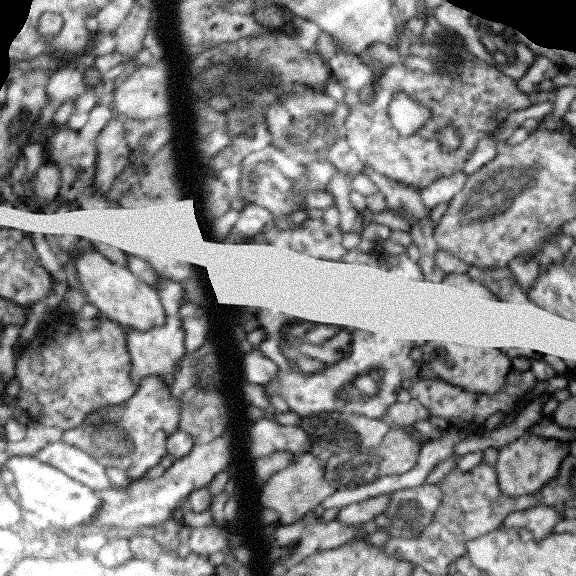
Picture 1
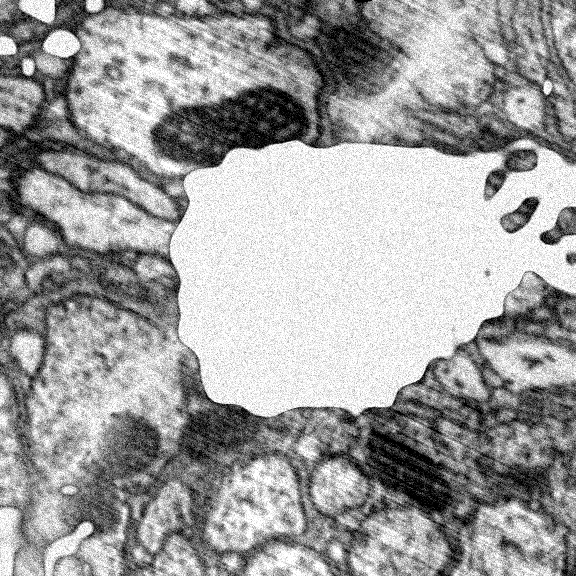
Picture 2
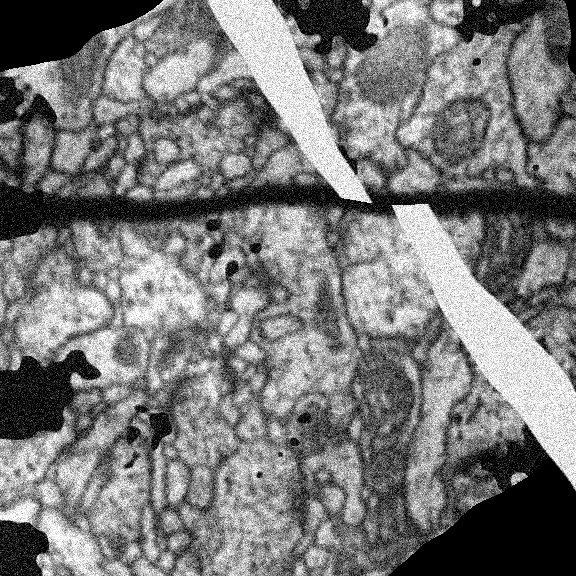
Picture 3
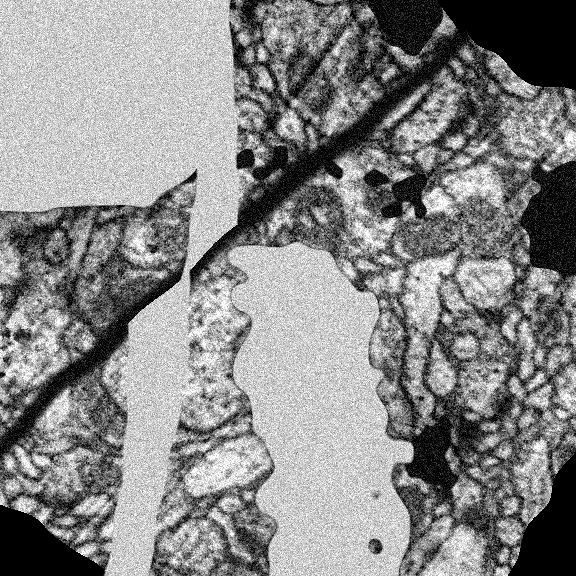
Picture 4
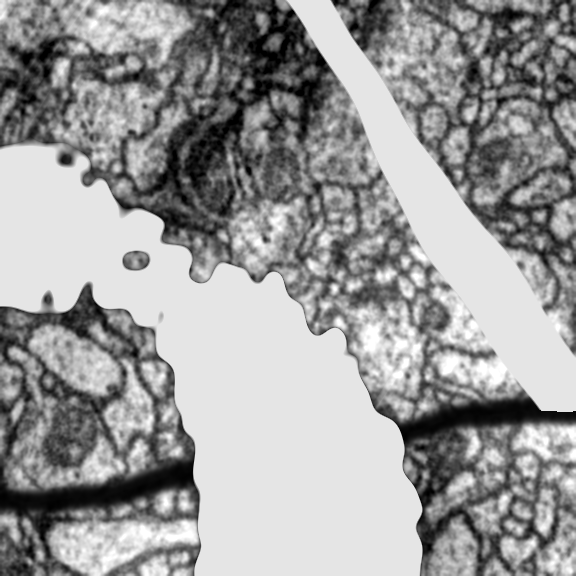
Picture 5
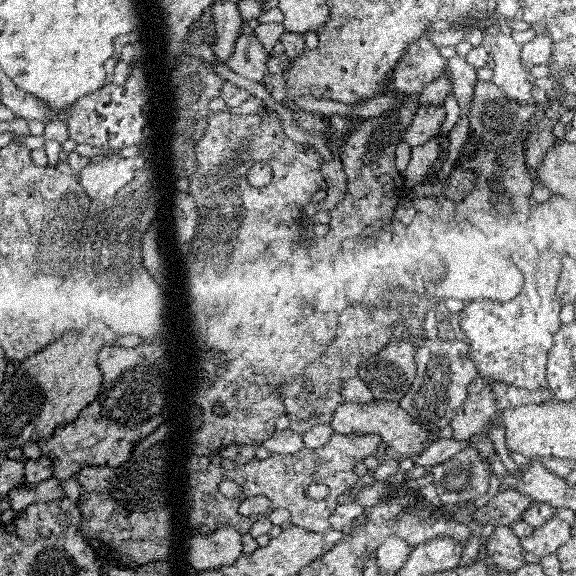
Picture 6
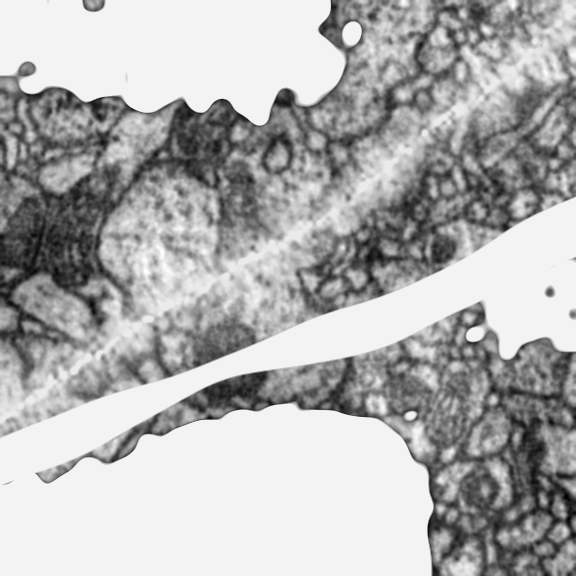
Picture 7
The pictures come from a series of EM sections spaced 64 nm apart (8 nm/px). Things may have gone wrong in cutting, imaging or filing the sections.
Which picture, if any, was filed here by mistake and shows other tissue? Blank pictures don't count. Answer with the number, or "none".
2

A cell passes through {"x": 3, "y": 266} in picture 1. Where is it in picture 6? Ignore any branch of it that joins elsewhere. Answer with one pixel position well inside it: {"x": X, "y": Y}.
{"x": 28, "y": 323}

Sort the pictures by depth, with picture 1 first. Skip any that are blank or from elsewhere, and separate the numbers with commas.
1, 4, 5, 3, 7, 6

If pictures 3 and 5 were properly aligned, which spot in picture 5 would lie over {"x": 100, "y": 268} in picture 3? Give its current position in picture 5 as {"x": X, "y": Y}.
{"x": 435, "y": 398}

